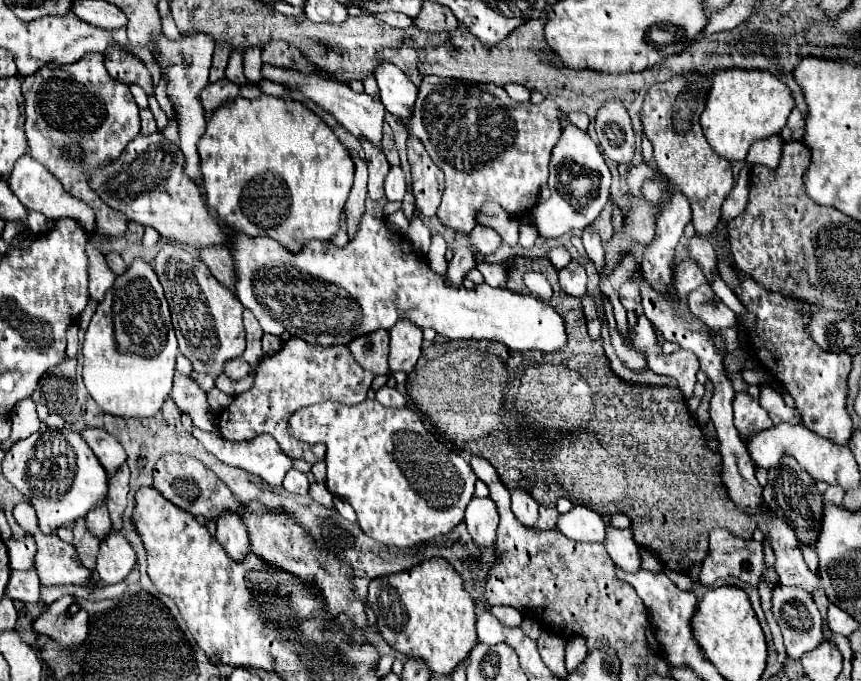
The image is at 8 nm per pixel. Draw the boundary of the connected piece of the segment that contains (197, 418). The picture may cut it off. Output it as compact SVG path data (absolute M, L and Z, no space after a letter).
M175 373L175 383L171 391L171 399L177 407L193 419L193 425L203 431L217 431L215 413L207 403L207 393L199 387L199 383L191 377Z

